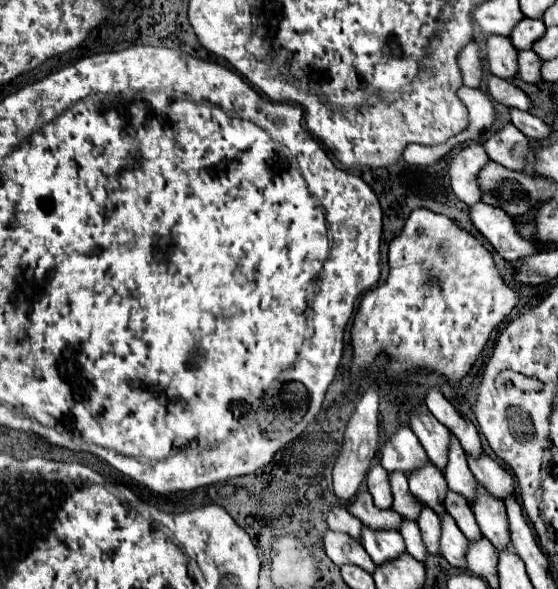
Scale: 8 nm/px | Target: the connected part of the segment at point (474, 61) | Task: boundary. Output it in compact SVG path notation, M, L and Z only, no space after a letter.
M468 43L460 57L458 57L458 63L460 63L460 69L462 69L462 77L464 77L464 85L466 87L480 87L482 83L482 53L480 53L480 47L478 43Z

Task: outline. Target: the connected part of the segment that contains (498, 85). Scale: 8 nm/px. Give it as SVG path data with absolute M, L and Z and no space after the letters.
M490 75L486 85L488 85L488 93L498 103L502 103L506 107L516 107L520 111L530 111L532 109L530 97L522 89L518 89L512 81L506 81L506 79L500 79L496 75Z

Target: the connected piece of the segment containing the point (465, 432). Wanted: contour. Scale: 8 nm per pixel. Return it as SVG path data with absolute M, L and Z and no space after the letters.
M430 389L426 395L426 405L430 413L460 441L462 449L466 455L480 457L482 455L482 445L480 445L480 435L476 427L464 419L452 405L446 401L446 397L438 389Z

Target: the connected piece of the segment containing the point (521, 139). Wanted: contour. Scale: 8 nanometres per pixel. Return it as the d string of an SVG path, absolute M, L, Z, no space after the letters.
M506 125L484 143L488 157L512 171L524 169L528 147L530 147L528 137L514 125Z

